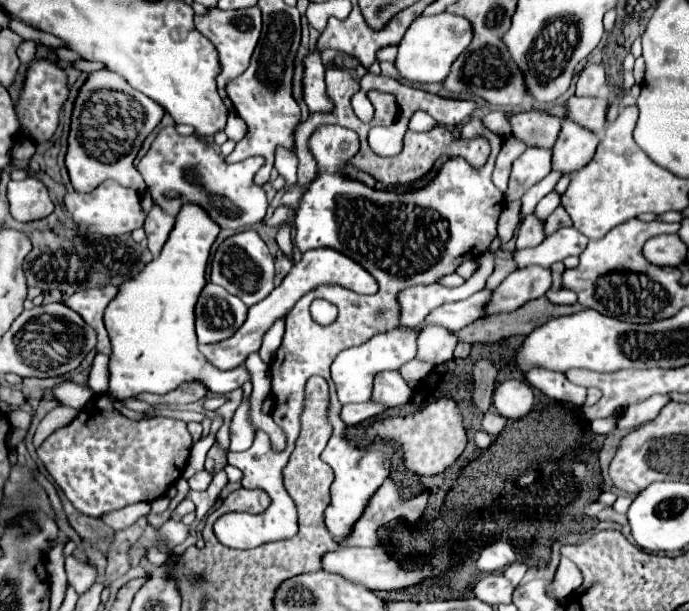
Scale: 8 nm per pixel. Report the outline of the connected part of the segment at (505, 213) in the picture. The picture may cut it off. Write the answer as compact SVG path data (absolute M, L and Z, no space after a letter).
M521 200L507 202L499 216L497 235L501 238L501 246L504 246L513 238L515 229L519 223Z

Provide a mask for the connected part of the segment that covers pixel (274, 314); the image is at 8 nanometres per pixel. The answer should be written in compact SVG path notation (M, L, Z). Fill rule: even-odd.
M317 248L317 250L307 250L303 252L301 260L293 264L291 272L283 278L283 282L261 302L257 302L255 306L249 308L247 320L245 324L229 338L229 340L221 340L217 344L207 344L207 346L199 346L199 352L207 358L207 362L211 362L215 368L219 370L233 370L237 366L241 366L249 354L257 352L261 346L261 338L263 334L269 330L269 326L281 318L287 316L289 308L293 308L293 304L309 290L321 286L321 284L339 284L345 286L353 292L359 294L375 294L377 292L377 280L353 258L345 256L343 252L335 250L335 248Z

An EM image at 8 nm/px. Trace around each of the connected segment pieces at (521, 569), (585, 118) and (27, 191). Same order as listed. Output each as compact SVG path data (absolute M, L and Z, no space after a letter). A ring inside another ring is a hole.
M515 562L515 564L509 564L509 566L503 570L503 576L505 576L505 578L509 578L509 582L511 582L513 586L519 586L519 582L521 582L521 578L523 578L525 570L527 570L527 566L525 566L525 564Z
M573 96L567 100L565 120L573 120L581 128L601 134L605 130L605 110L607 110L605 98L577 98L577 96Z
M27 176L21 182L11 180L7 186L7 198L11 204L11 214L19 222L41 220L55 208L45 184L35 176Z

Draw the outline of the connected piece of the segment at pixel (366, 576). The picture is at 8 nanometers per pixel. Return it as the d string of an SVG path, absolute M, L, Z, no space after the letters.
M339 546L335 552L327 552L325 556L321 556L321 568L325 572L333 572L339 574L351 582L357 582L369 590L399 590L399 588L407 588L413 586L417 582L421 582L423 578L431 576L431 568L423 566L417 570L411 568L403 568L399 562L395 562L385 548L351 548L351 546Z

